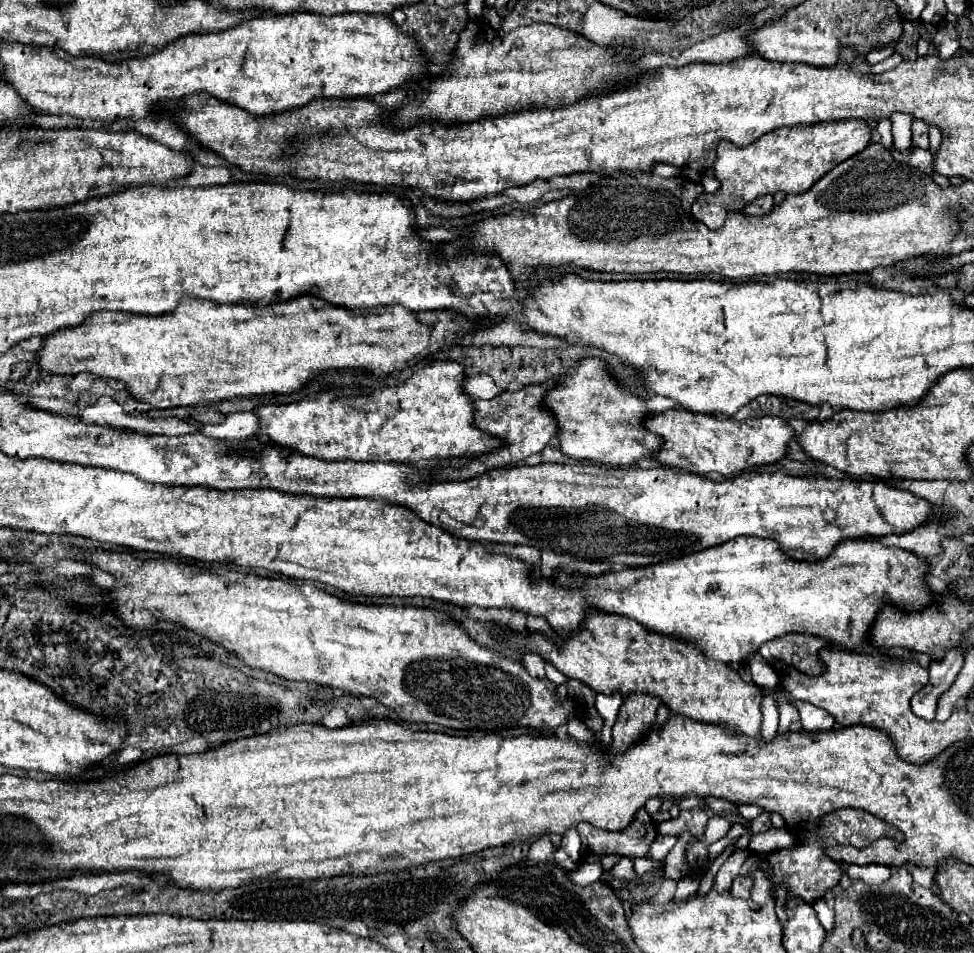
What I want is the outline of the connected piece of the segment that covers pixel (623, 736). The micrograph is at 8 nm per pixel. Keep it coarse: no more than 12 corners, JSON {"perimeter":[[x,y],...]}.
{"perimeter":[[628,694],[612,728],[612,750],[624,750],[656,720],[658,696]]}

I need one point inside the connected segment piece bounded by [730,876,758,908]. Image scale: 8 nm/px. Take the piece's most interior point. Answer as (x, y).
(741, 887)

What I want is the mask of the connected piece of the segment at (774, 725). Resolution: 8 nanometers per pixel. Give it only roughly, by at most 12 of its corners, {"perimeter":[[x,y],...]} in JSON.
{"perimeter":[[772,698],[762,702],[762,740],[778,730],[778,710]]}

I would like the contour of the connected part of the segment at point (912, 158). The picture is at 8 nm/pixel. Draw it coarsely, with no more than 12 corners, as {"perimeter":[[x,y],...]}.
{"perimeter":[[918,150],[910,156],[896,152],[896,160],[908,162],[910,166],[932,176],[932,154],[930,150]]}

